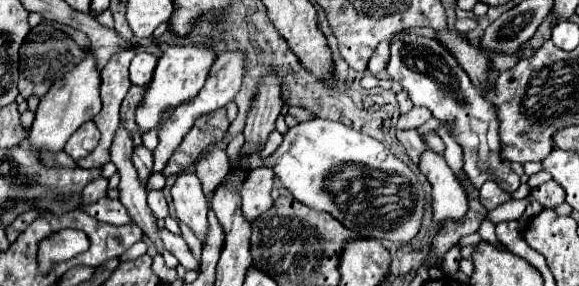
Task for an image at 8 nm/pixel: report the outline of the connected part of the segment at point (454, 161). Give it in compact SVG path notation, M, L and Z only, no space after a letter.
M438 128L435 130L435 132L445 143L446 149L443 155L449 167L451 167L452 171L455 173L458 179L464 182L469 182L469 179L463 170L463 153L461 147L443 128Z

